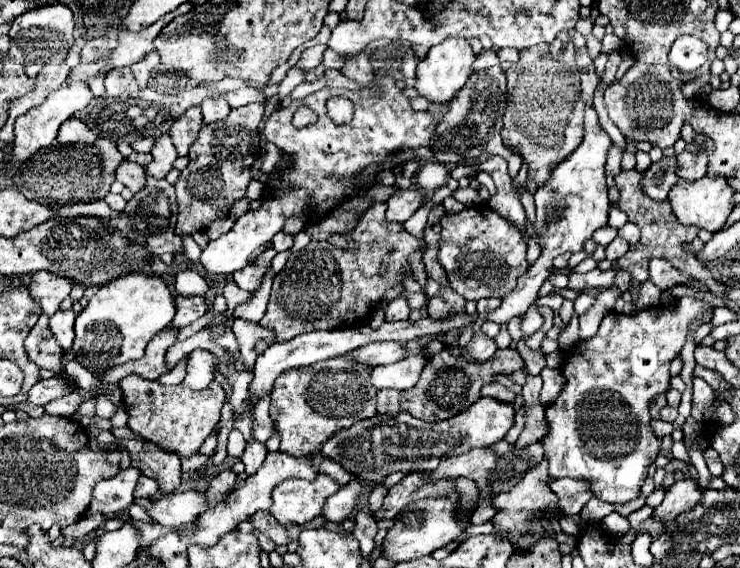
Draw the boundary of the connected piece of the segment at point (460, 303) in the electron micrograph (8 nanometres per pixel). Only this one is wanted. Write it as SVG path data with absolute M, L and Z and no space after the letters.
M449 285L441 287L439 295L429 299L429 315L431 319L443 319L449 317L453 311L461 311L465 309L465 299L461 295L457 295Z

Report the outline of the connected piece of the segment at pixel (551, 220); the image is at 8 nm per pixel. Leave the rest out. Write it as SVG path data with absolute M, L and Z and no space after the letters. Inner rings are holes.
M591 105L585 107L585 137L581 145L565 159L561 161L549 181L537 189L535 193L535 207L537 207L537 219L533 225L533 231L539 235L541 243L541 257L529 267L527 275L519 279L515 291L511 295L503 297L503 303L499 309L493 309L487 313L487 321L493 323L509 323L513 317L523 315L529 305L537 299L537 291L543 285L543 281L551 275L553 259L561 253L577 253L583 249L583 243L593 237L593 233L599 227L607 225L609 219L609 197L607 197L607 183L605 183L605 161L609 147L613 145L611 137L601 129L597 113Z

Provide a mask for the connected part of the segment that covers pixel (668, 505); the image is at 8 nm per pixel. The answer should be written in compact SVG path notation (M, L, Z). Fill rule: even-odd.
M681 479L675 481L667 491L665 491L665 499L659 507L655 507L653 517L661 519L665 523L673 521L679 513L693 509L699 501L701 501L703 493L697 489L697 485L691 479Z

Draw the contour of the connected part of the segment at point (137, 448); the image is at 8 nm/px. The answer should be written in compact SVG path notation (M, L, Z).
M121 439L121 449L127 449L135 461L151 469L143 471L143 475L153 477L159 483L159 491L163 495L175 493L181 487L179 457L161 451L155 443L145 439Z

